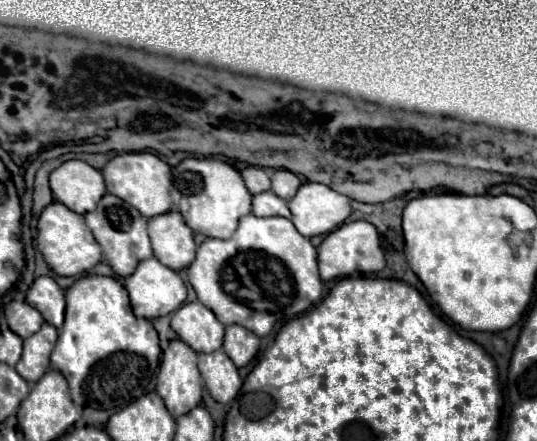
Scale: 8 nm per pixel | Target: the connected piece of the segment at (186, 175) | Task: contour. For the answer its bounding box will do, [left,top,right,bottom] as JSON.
[173,158,253,240]

